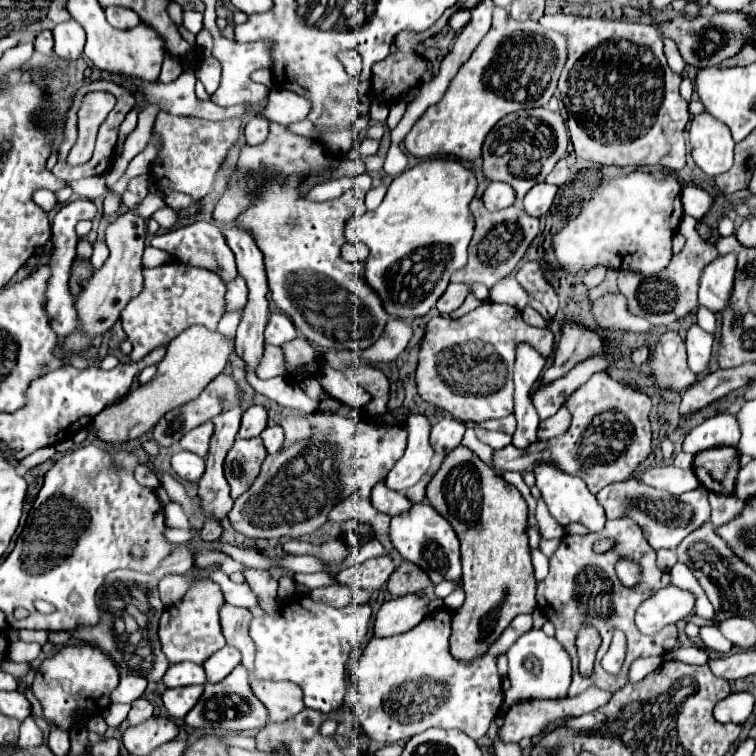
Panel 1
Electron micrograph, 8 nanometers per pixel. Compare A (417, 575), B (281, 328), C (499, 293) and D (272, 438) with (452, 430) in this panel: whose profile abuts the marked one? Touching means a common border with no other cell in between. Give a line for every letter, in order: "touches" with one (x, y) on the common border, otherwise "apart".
A: apart
B: apart
C: apart
D: apart

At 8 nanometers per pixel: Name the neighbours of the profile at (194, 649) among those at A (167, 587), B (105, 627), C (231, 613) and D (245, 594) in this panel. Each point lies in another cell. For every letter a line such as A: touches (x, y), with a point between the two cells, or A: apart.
A: touches (181, 597)
B: touches (159, 637)
C: touches (220, 624)
D: touches (214, 581)

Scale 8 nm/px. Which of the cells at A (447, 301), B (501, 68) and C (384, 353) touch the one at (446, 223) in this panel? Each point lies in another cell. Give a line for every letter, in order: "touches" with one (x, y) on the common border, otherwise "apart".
A: touches (442, 294)
B: touches (445, 156)
C: touches (400, 318)

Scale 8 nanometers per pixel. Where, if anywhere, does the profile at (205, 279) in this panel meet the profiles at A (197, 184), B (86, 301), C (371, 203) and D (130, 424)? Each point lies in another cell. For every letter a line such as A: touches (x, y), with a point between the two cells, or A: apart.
A: apart
B: touches (134, 296)
C: apart
D: touches (188, 328)

